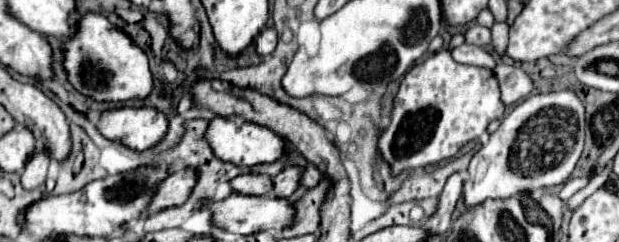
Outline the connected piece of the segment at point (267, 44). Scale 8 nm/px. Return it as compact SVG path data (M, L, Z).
M265 28L257 40L255 40L255 50L259 56L269 56L277 46L277 32L273 28Z

